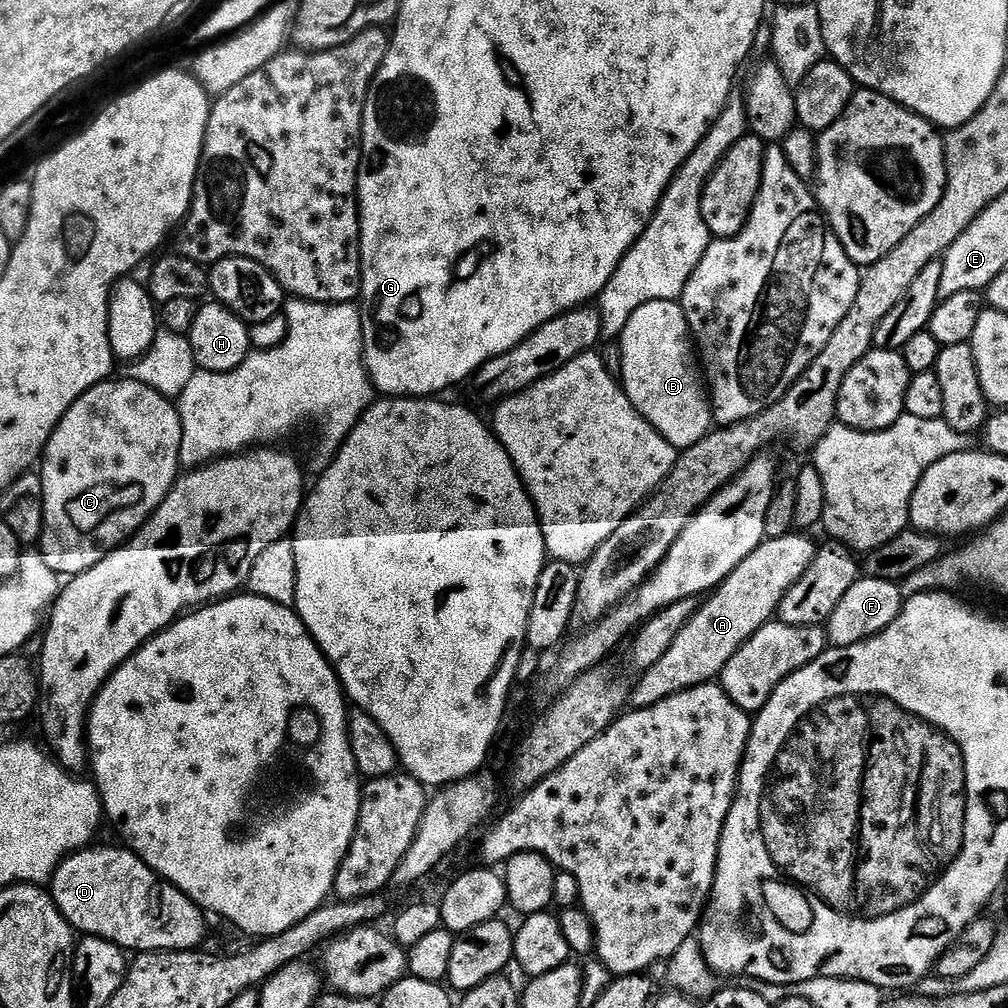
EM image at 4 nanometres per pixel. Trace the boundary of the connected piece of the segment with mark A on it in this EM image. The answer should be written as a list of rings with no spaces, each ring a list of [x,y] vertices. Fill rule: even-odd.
[[[789,534],[784,537],[774,537],[772,539],[765,539],[762,544],[758,546],[756,550],[748,558],[741,562],[741,564],[724,580],[720,583],[719,588],[715,589],[715,592],[708,598],[710,599],[705,605],[702,604],[698,609],[692,619],[685,625],[682,631],[677,634],[677,638],[675,638],[670,650],[666,652],[666,656],[660,660],[659,663],[652,665],[649,669],[643,671],[643,674],[640,682],[637,684],[636,688],[633,687],[632,690],[632,702],[636,708],[648,708],[650,705],[656,705],[660,701],[664,701],[666,697],[672,696],[674,693],[684,692],[686,689],[697,688],[697,686],[701,684],[711,683],[714,679],[719,677],[720,672],[726,666],[726,662],[730,662],[730,658],[734,658],[734,654],[736,651],[741,648],[746,641],[752,637],[762,626],[766,626],[770,623],[770,621],[779,613],[780,603],[782,602],[784,596],[789,592],[791,588],[798,581],[801,580],[802,577],[806,574],[810,565],[816,560],[818,555],[818,544],[815,544],[814,541],[811,540],[811,535],[808,534],[800,534],[804,536],[796,536],[796,534]]]

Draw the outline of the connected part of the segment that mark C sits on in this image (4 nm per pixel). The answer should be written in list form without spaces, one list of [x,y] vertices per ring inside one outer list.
[[[109,378],[103,384],[95,384],[93,388],[86,390],[86,394],[79,396],[70,406],[70,410],[66,410],[66,414],[60,419],[56,429],[52,431],[52,437],[44,445],[42,453],[44,469],[39,469],[38,472],[44,487],[44,533],[40,536],[38,551],[44,557],[48,569],[64,578],[80,576],[98,562],[102,562],[108,553],[131,540],[152,519],[152,513],[168,497],[169,490],[182,472],[180,463],[182,422],[180,421],[179,407],[171,399],[159,393],[158,390],[144,385],[141,381],[129,378],[115,380]]]

